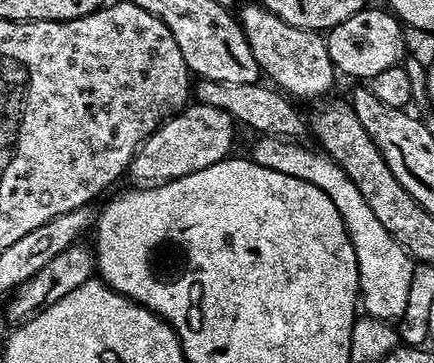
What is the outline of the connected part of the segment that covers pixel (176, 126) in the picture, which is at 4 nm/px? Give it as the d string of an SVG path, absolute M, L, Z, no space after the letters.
M198 102L190 103L170 115L144 140L129 163L128 179L133 179L130 181L134 185L154 188L157 184L195 174L195 170L215 166L215 162L226 159L232 153L229 151L233 148L233 126L235 119L229 112Z

